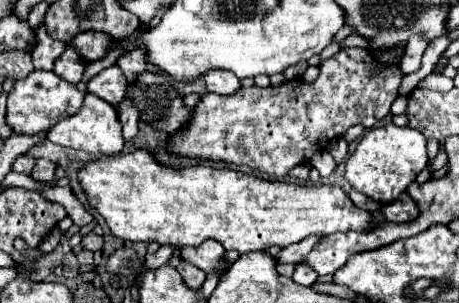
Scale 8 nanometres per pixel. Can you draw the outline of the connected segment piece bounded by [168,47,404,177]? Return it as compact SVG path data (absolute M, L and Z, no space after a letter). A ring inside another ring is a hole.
M348 47L340 49L336 55L320 61L320 75L312 83L304 81L286 81L278 87L260 89L256 85L242 87L238 93L230 97L206 93L202 95L200 103L194 107L190 125L168 139L168 149L182 157L196 157L196 159L212 159L212 161L226 161L234 165L248 165L254 171L266 173L270 177L286 177L288 171L300 163L308 163L316 151L324 151L330 141L342 137L352 125L374 127L380 119L390 113L390 105L398 97L400 83L404 73L400 69L378 69L370 53L362 47Z

